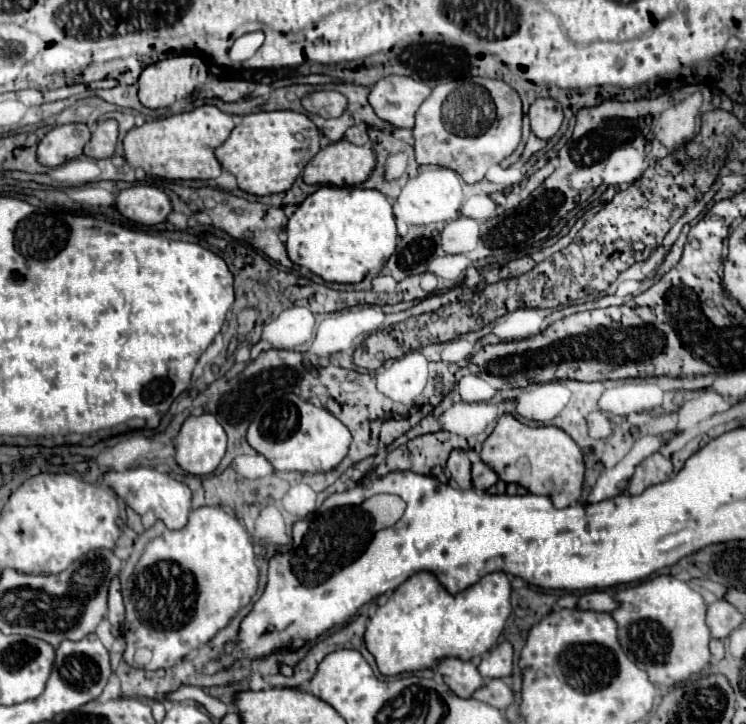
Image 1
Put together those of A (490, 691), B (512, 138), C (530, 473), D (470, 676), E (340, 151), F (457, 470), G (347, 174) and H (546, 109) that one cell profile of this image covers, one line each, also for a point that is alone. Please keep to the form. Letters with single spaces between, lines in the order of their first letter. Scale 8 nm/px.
A
B
C
D
E G
F
H

